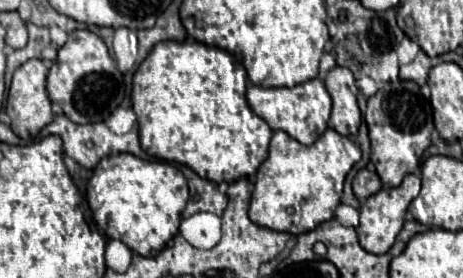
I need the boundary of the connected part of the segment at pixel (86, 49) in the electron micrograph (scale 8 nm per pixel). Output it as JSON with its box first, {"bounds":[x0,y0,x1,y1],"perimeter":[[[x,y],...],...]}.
{"bounds":[47,30,123,124],"perimeter":[[[73,30],[69,34],[47,74],[49,100],[57,102],[75,124],[103,122],[121,104],[121,84],[123,76],[109,56],[105,42],[89,30]]]}

